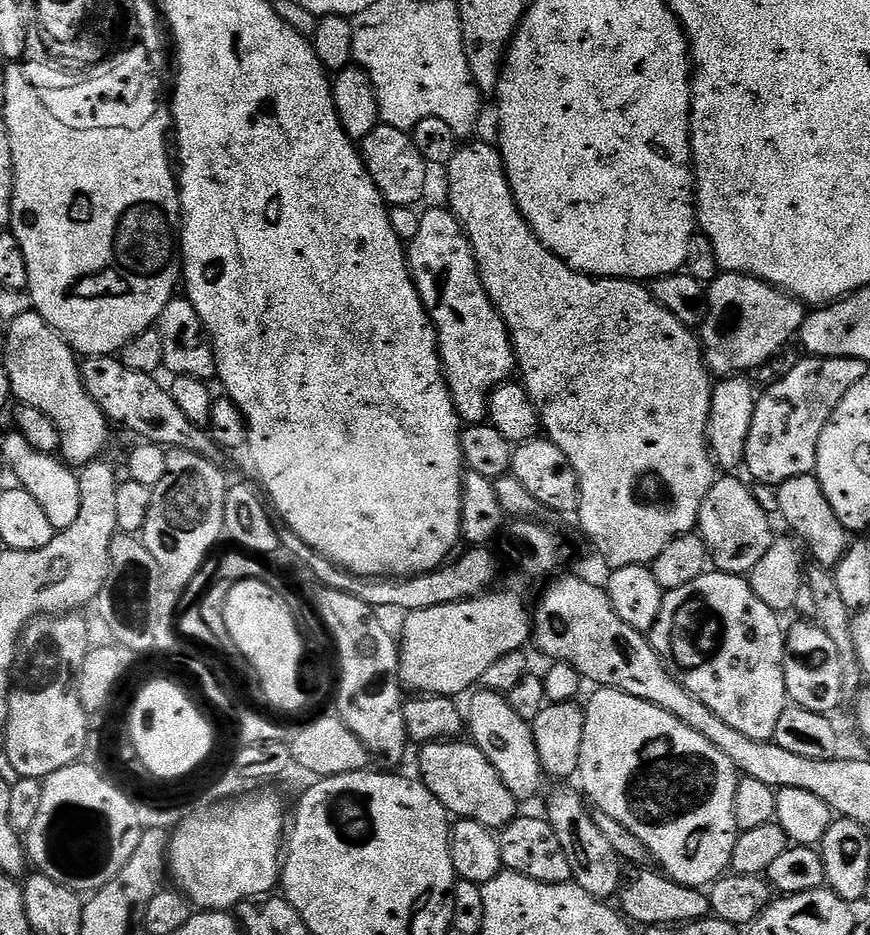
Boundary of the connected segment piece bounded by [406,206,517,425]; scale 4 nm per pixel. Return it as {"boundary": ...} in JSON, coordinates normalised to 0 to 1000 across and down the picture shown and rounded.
{"boundary":[[[514,221],[494,224],[492,228],[483,231],[480,250],[476,256],[468,258],[467,273],[469,287],[474,290],[474,301],[478,304],[492,339],[497,341],[497,348],[501,351],[501,366],[510,396],[510,406],[515,411],[524,442],[534,455],[555,453],[561,447],[561,422],[574,411],[585,410],[594,397],[593,378],[589,375],[589,361],[579,348],[579,341],[575,339],[554,306],[547,288],[547,277],[538,253],[533,250],[532,240]]]}

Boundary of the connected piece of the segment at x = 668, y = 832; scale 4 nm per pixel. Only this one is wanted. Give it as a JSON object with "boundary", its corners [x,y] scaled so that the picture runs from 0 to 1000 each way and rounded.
{"boundary":[[[686,735],[682,740],[685,741],[677,747],[676,753],[670,754],[671,780],[669,781],[669,802],[667,803],[667,825],[664,827],[664,835],[667,834],[668,839],[666,842],[669,844],[670,850],[682,861],[685,859],[693,872],[706,875],[706,879],[715,879],[715,883],[720,883],[720,888],[724,888],[724,892],[729,892],[729,896],[733,896],[733,901],[738,901],[738,905],[743,905],[746,917],[759,923],[757,932],[769,941],[774,941],[776,945],[783,945],[786,950],[813,951],[840,929],[846,895],[852,891],[849,883],[844,879],[844,849],[852,835],[844,815],[839,815],[839,811],[834,811],[834,806],[830,806],[830,802],[825,802],[825,798],[811,794],[811,789],[807,789],[807,785],[802,785],[800,782],[793,781],[793,776],[779,772],[779,768],[775,768],[775,764],[770,764],[738,747],[729,747],[709,736]]]}

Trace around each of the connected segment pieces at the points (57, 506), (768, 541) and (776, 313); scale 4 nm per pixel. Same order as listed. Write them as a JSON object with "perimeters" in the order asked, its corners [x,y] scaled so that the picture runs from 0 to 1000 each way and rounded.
{"perimeters":[[[[17,460],[10,462],[10,466],[5,471],[5,488],[14,495],[15,507],[23,512],[20,513],[22,521],[39,528],[44,541],[48,541],[48,545],[53,545],[53,554],[57,554],[61,566],[68,567],[85,563],[85,557],[90,555],[90,545],[94,545],[91,508],[72,491],[39,481],[34,477],[34,473],[30,473],[30,468],[25,468],[23,462]]],[[[829,508],[811,528],[805,547],[802,572],[822,611],[855,616],[863,613],[864,607],[871,605],[876,593],[885,588],[890,572],[887,573],[887,560],[883,557],[877,541],[869,536],[868,528],[841,509],[845,508]]],[[[829,290],[811,308],[811,333],[802,348],[802,363],[809,378],[814,397],[823,404],[840,404],[847,400],[863,399],[863,394],[892,381],[906,367],[911,367],[926,337],[926,329],[913,317],[898,308],[891,308],[869,295],[855,295],[852,291]]]]}

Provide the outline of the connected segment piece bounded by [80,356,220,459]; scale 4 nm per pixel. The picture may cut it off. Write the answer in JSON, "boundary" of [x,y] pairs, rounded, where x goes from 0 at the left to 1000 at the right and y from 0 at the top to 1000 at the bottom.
{"boundary":[[[103,381],[95,386],[92,402],[97,406],[103,426],[116,436],[130,455],[139,453],[169,474],[190,479],[218,481],[239,491],[249,491],[252,480],[238,461],[218,451],[205,437],[197,420],[178,407],[174,399],[149,396],[133,381]]]}

